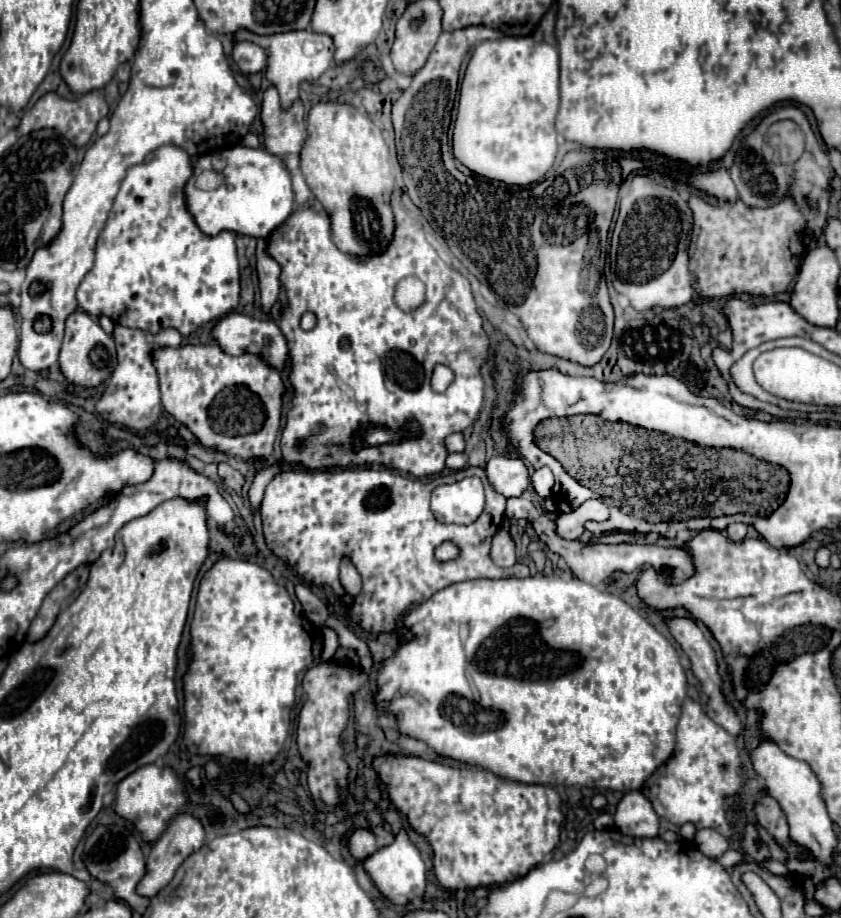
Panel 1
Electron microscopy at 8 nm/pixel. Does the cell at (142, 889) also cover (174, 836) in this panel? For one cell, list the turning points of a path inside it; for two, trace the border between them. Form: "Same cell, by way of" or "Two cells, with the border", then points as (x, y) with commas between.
Same cell, by way of (163, 864)

